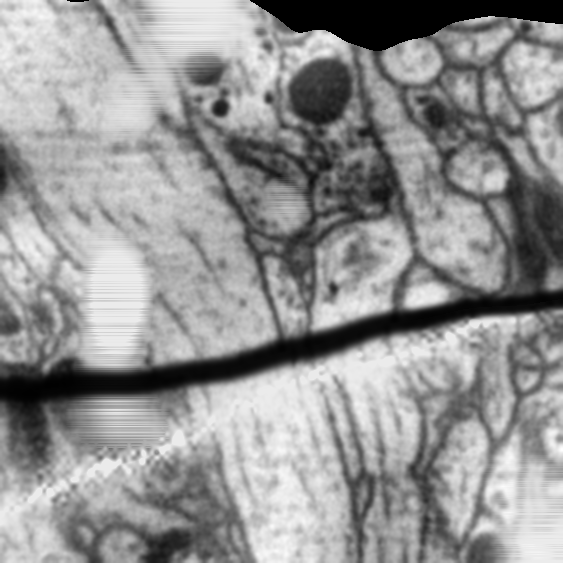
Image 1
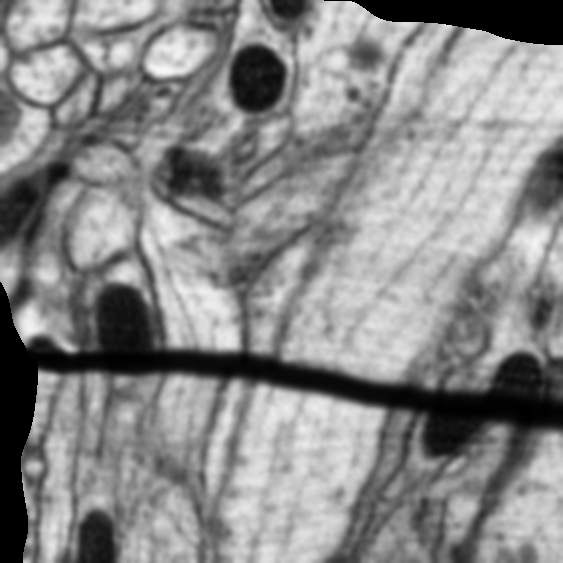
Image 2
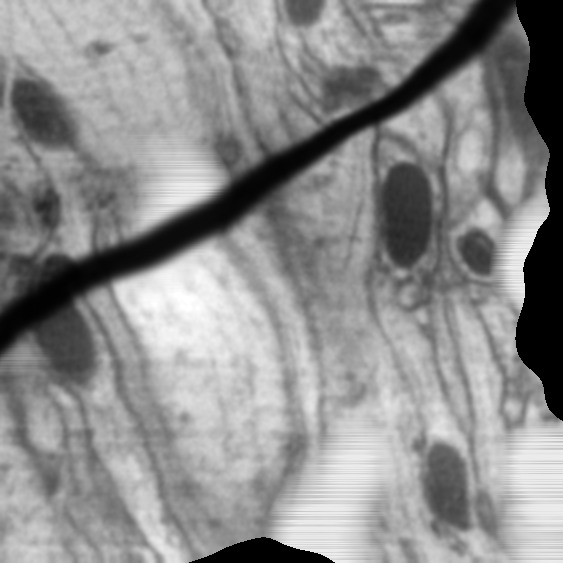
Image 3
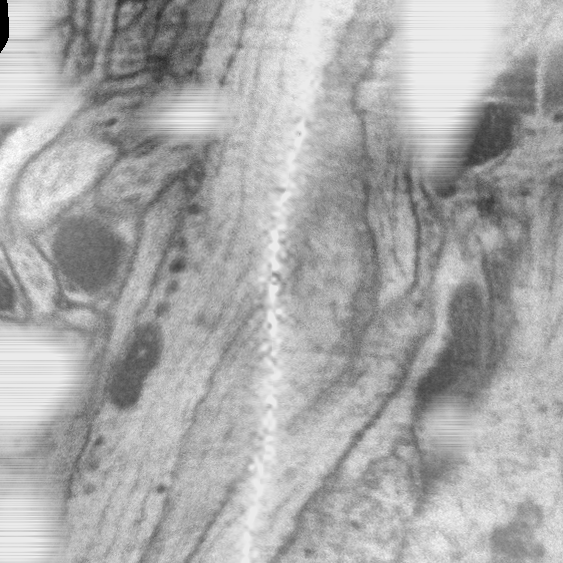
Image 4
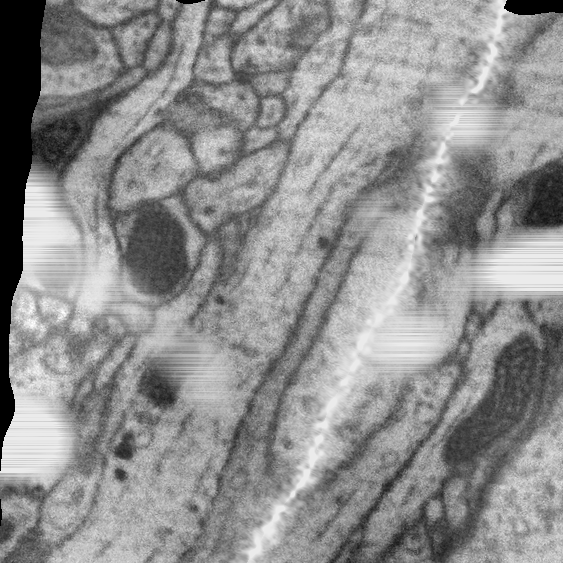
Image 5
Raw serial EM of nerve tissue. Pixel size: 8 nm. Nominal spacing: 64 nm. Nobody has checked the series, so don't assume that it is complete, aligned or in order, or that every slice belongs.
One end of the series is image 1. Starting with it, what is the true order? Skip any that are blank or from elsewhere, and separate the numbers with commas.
1, 2, 3, 5, 4

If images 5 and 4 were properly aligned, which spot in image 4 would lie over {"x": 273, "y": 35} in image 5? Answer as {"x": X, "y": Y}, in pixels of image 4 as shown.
{"x": 179, "y": 17}

